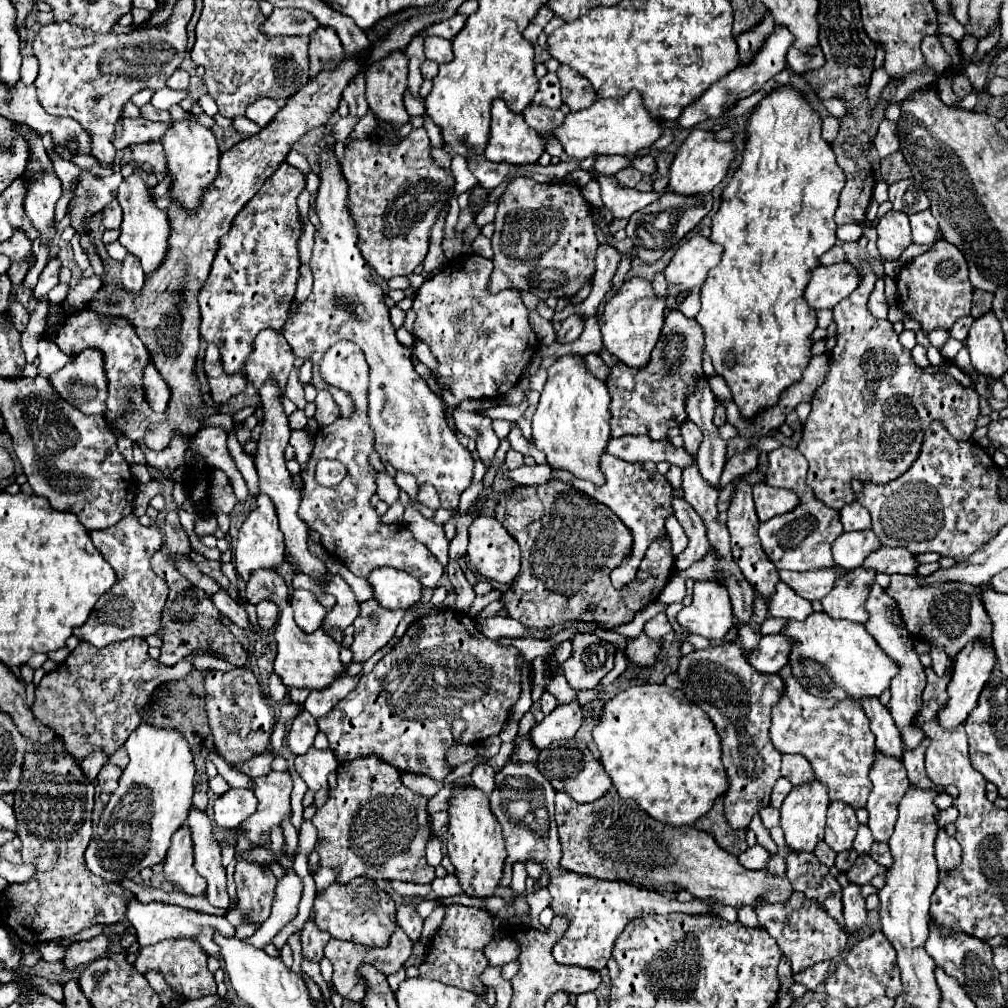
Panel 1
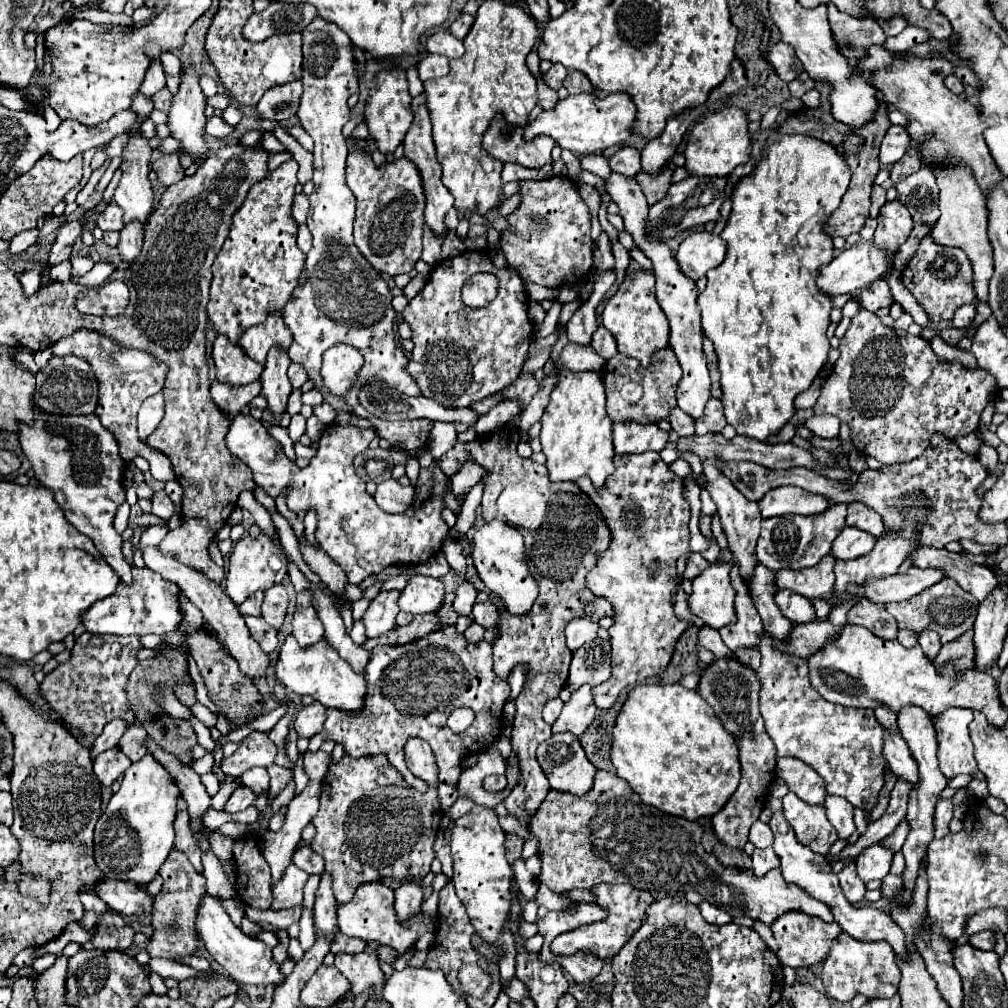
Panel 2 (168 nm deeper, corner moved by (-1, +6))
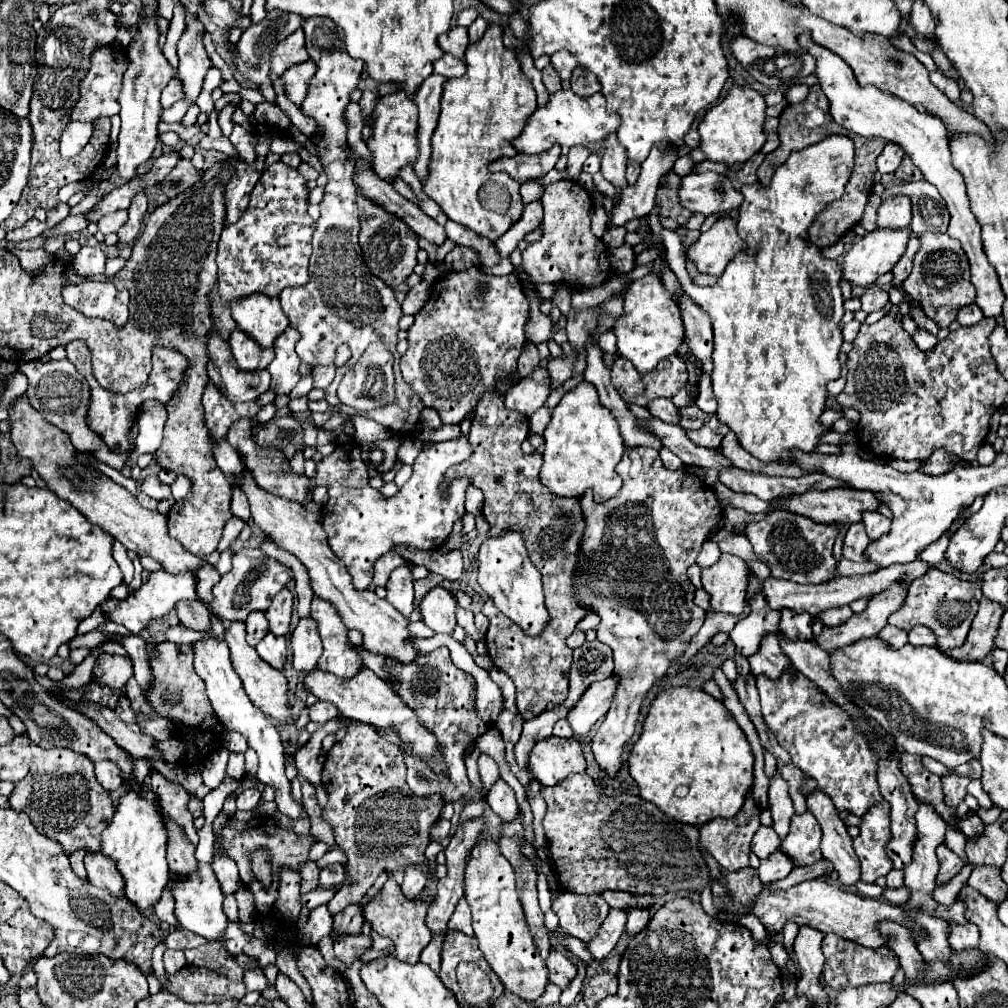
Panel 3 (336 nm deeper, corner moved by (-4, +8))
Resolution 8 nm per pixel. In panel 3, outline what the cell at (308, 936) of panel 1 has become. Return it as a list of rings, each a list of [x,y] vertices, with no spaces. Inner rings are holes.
[[[331,864],[327,868],[321,868],[319,872],[319,886],[323,888],[333,888],[343,882],[343,866],[341,864]]]

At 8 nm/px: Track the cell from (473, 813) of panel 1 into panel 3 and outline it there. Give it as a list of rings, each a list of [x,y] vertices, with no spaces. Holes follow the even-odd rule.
[[[479,838],[465,860],[465,898],[473,912],[473,930],[485,960],[501,978],[505,988],[519,998],[533,1002],[547,986],[547,966],[539,956],[533,936],[525,928],[525,916],[515,890],[513,866],[501,856],[499,844]]]

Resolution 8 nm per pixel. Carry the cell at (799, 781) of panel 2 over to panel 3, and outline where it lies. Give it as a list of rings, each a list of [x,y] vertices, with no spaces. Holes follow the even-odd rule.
[[[817,788],[807,796],[807,810],[821,824],[821,852],[827,860],[833,862],[833,868],[839,872],[839,882],[845,888],[855,888],[855,884],[861,880],[861,864],[857,854],[853,852],[853,838],[847,834],[847,826],[839,818],[833,800],[821,788]]]

